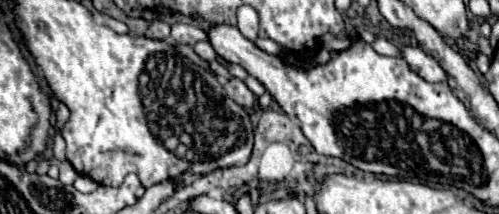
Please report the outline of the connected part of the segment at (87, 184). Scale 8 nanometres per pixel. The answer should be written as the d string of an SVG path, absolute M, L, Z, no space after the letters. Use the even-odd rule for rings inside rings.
M79 175L73 185L82 193L90 193L98 187L95 181L83 175Z

